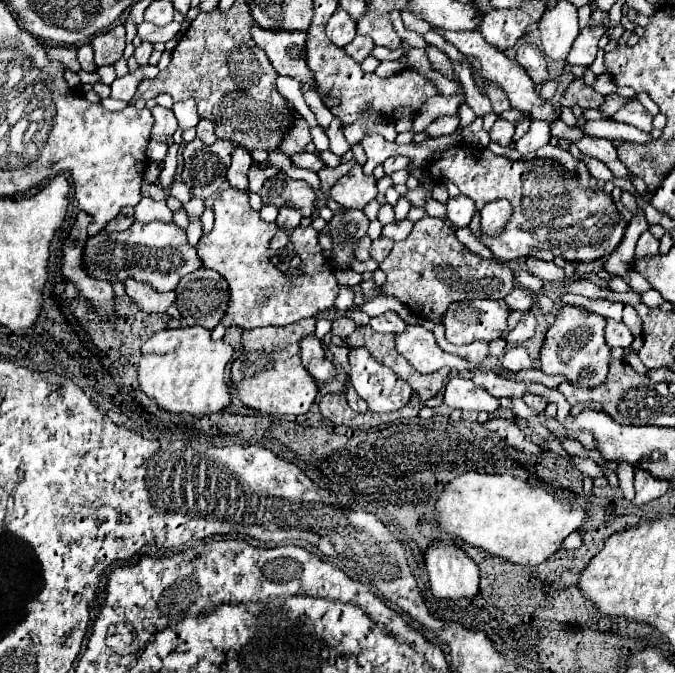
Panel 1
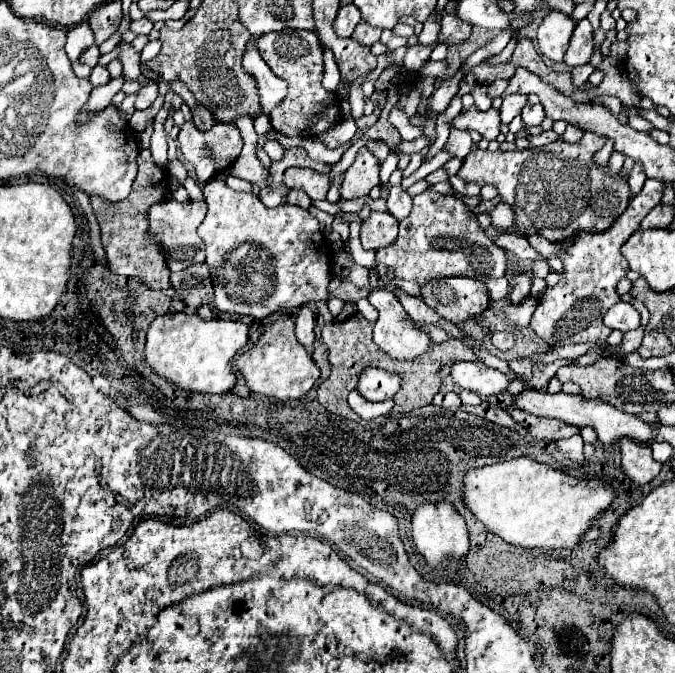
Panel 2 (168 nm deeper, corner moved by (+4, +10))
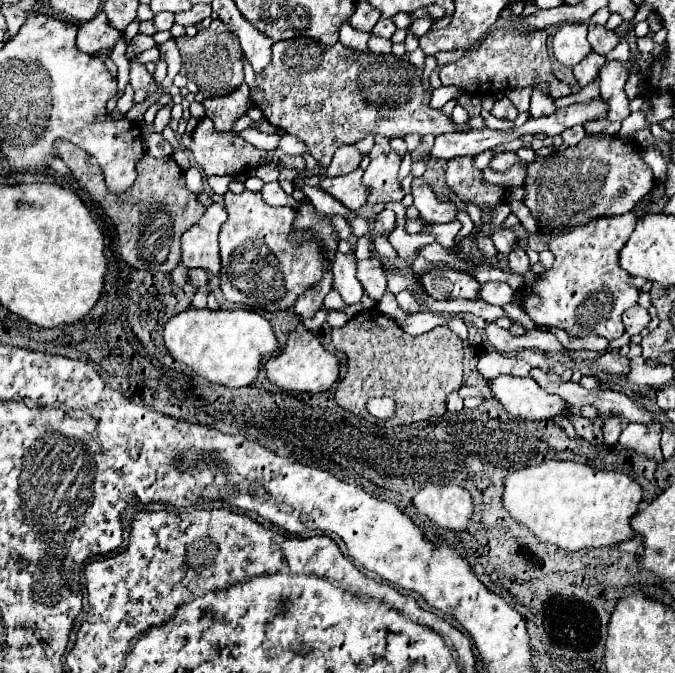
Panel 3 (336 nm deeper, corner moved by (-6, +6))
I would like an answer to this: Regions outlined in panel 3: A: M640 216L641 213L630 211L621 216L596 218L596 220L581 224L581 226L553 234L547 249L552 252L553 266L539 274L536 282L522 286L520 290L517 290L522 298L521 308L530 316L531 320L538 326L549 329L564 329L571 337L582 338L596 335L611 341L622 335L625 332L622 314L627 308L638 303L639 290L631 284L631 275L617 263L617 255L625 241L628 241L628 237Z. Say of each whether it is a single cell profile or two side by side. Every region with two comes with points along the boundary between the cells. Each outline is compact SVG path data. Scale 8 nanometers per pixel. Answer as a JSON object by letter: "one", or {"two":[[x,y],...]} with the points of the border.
{"A":"one"}

